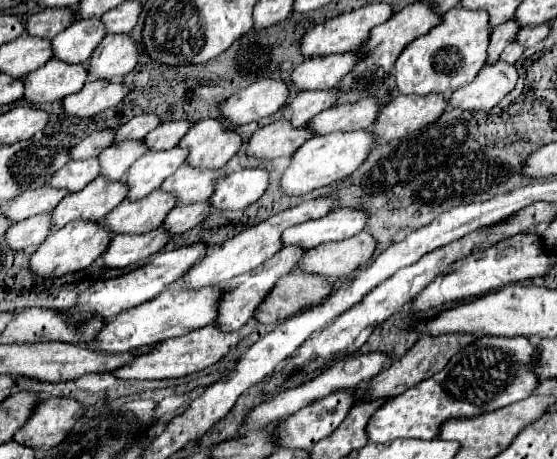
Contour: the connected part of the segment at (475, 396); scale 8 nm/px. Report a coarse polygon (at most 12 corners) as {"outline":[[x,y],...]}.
{"outline":[[483,336],[385,400],[369,442],[437,438],[537,388],[527,338]]}

